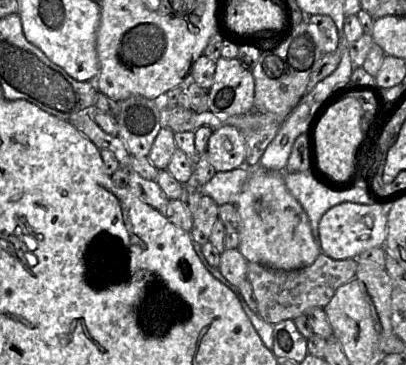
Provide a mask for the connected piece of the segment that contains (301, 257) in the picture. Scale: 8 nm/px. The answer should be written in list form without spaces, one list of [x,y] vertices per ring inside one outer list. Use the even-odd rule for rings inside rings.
[[[260,165],[252,167],[250,178],[245,183],[235,205],[240,219],[238,250],[249,263],[259,263],[281,271],[295,271],[310,266],[322,253],[306,212],[285,185],[283,171],[267,171]]]

